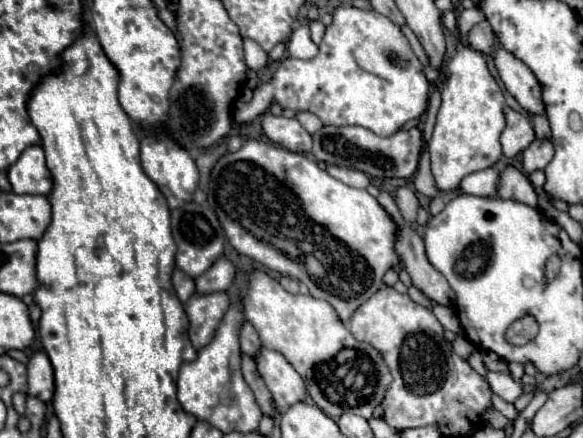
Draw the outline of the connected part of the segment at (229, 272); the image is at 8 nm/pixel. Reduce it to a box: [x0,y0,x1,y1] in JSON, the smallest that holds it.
[195,257,235,295]

